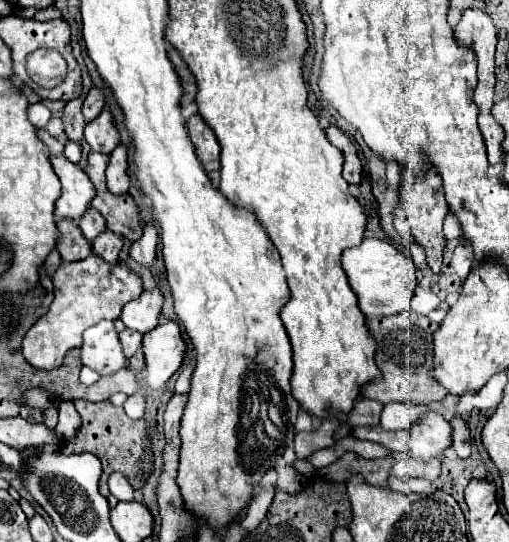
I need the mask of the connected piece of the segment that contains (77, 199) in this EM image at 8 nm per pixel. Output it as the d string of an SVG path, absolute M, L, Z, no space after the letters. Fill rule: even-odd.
M50 156L50 162L62 182L62 194L54 202L54 216L78 220L90 206L94 186L88 174L78 164L70 162L66 156Z

